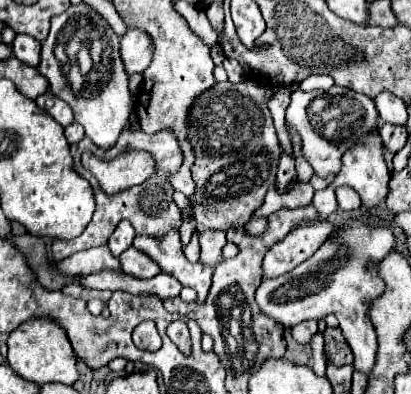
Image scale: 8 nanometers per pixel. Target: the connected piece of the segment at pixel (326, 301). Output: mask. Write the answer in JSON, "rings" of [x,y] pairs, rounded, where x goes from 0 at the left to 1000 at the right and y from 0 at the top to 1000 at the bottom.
{"rings":[[[878,551],[849,556],[805,607],[796,607],[766,647],[742,657],[713,688],[669,708],[640,708],[625,734],[625,769],[645,799],[693,830],[713,830],[742,810],[781,810],[815,799],[830,840],[859,886],[859,931],[903,947],[917,896],[912,830],[898,810],[898,774],[937,739],[932,708],[917,698],[922,668],[961,637],[961,596],[951,571],[898,571]]]}

